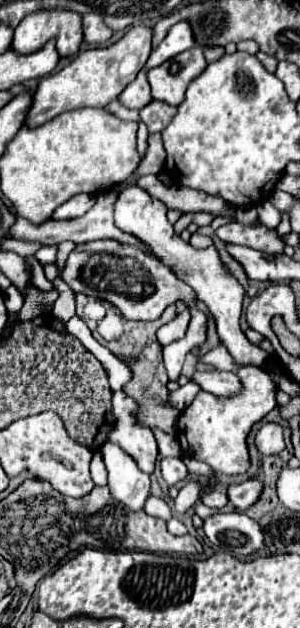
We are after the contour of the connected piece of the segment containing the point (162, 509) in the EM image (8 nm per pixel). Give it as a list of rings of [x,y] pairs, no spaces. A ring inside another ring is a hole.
[[[150,495],[148,499],[146,499],[146,505],[144,505],[144,511],[148,513],[148,515],[152,515],[154,517],[162,518],[165,521],[171,519],[171,509],[161,498],[154,497],[154,495]]]

